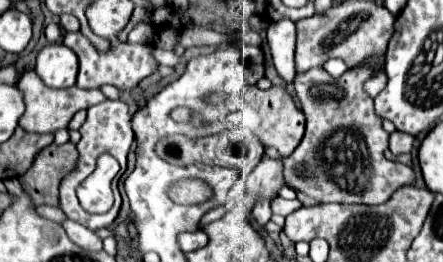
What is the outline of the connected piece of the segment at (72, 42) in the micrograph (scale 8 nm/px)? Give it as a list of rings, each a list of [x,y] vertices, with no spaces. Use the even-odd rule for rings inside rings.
[[[64,32],[62,36],[62,42],[72,48],[78,56],[78,62],[80,62],[80,72],[78,72],[78,82],[76,86],[78,88],[84,88],[84,90],[90,90],[90,88],[100,88],[104,84],[112,84],[120,90],[132,90],[138,86],[140,80],[148,78],[150,74],[158,72],[158,62],[156,58],[152,56],[152,44],[150,42],[144,42],[144,44],[112,44],[112,50],[102,54],[98,52],[90,40],[86,36],[82,36],[80,32]]]

